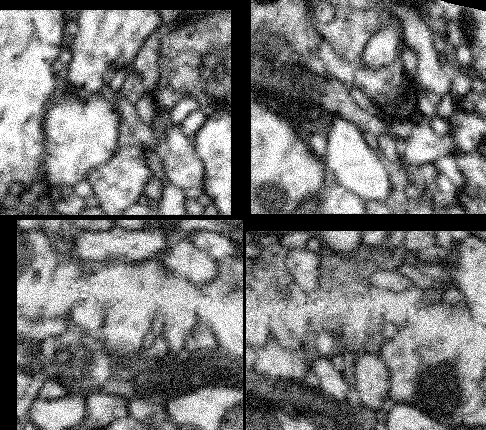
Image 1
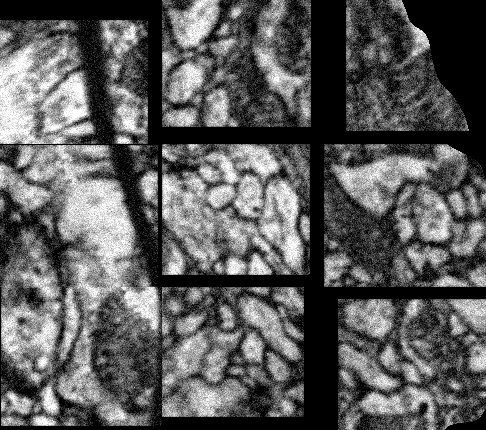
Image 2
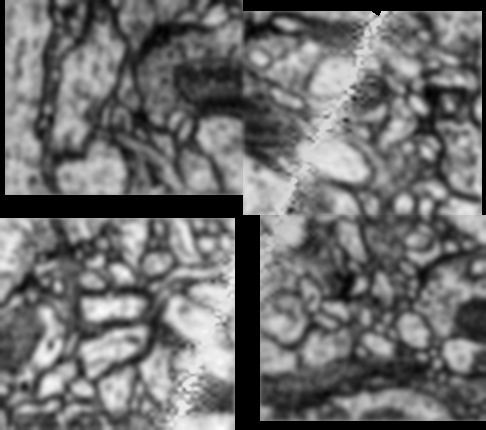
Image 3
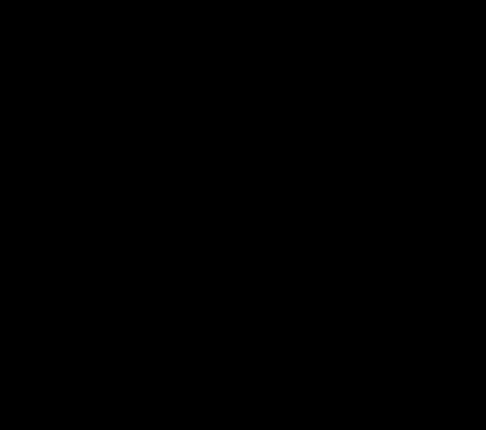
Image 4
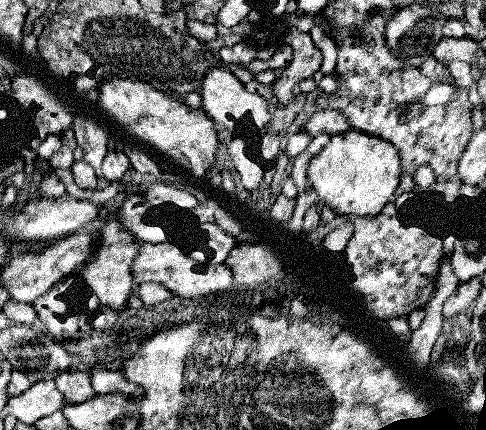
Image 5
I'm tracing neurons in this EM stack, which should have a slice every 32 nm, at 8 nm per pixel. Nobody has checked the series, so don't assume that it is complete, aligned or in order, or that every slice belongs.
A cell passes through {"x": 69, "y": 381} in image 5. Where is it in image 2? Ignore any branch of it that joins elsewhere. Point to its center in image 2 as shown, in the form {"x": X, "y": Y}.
{"x": 423, "y": 257}

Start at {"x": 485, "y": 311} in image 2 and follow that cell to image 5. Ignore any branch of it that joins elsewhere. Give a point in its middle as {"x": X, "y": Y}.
{"x": 43, "y": 400}

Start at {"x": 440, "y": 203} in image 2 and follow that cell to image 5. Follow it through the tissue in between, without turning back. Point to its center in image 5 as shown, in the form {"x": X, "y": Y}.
{"x": 97, "y": 414}

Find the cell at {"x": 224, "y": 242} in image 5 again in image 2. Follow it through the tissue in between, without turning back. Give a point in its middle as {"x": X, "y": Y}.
{"x": 249, "y": 203}

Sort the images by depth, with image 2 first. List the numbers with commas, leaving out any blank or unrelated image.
2, 1, 3, 5

